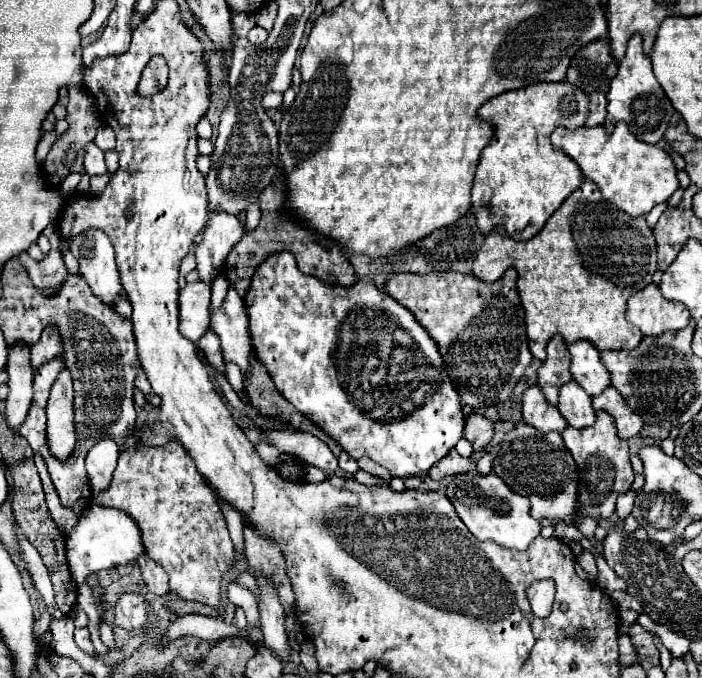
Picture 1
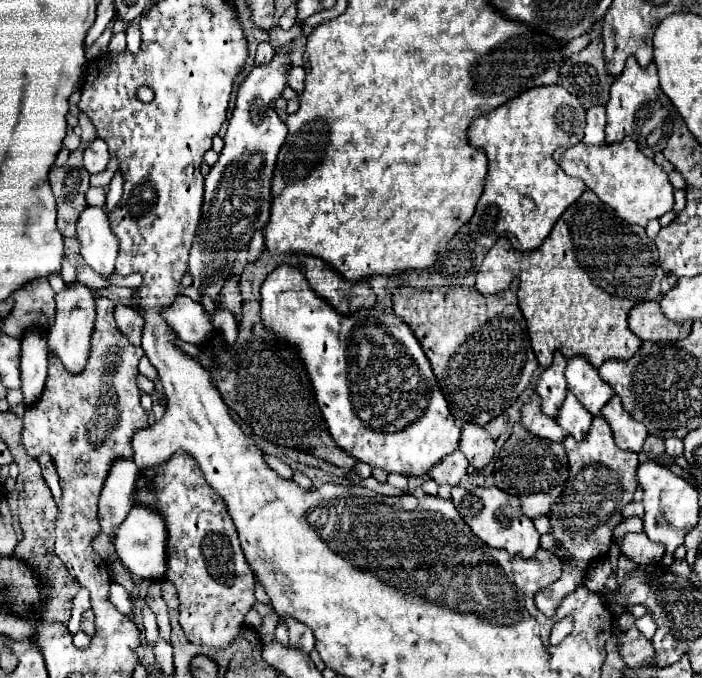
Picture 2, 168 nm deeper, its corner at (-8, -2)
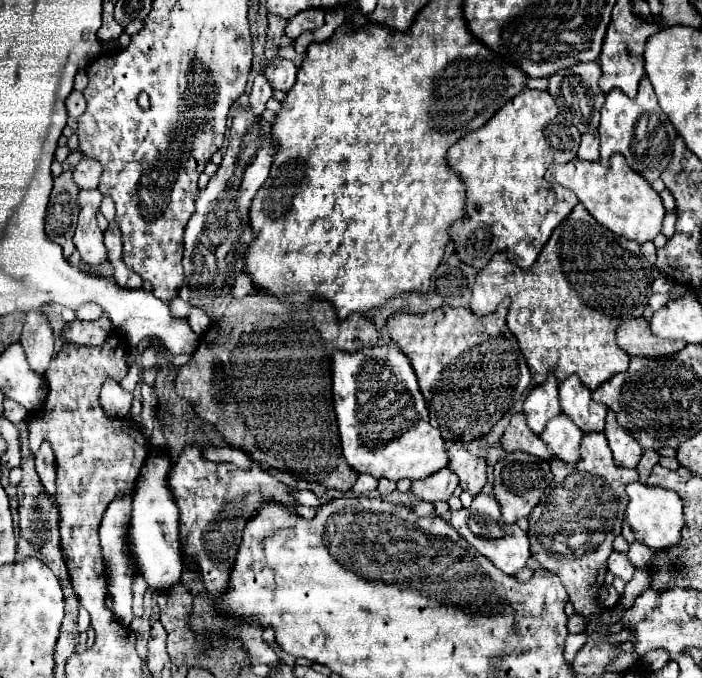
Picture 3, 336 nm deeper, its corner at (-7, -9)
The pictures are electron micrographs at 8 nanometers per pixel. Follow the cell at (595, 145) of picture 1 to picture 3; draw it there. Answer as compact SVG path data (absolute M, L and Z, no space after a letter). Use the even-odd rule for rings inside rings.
M614 153L610 157L608 167L604 167L600 161L578 159L564 165L556 165L552 169L552 181L574 191L580 203L590 211L590 215L616 235L624 235L626 239L644 243L654 239L662 229L662 219L666 211L660 195L642 175L638 175L626 165L626 159L620 153Z

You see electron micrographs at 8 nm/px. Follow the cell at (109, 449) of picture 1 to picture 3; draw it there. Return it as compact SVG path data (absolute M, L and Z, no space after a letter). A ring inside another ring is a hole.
M120 495L108 505L108 509L102 517L102 525L100 525L100 543L102 543L104 563L106 563L108 591L114 597L114 615L124 627L128 627L132 623L132 581L134 581L134 573L136 573L136 569L130 565L128 543L126 543L130 513L132 513L132 495Z

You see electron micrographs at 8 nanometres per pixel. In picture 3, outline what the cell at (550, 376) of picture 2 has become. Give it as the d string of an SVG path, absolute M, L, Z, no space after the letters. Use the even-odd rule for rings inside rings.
M550 373L542 385L536 385L528 393L524 401L524 413L528 417L530 429L534 429L534 433L542 433L546 423L560 411L562 409L558 397L558 379L554 373Z

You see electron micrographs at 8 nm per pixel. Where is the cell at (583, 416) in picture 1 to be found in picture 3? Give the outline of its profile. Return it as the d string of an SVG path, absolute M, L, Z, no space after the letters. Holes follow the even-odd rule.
M560 413L548 421L548 427L540 435L546 445L550 445L554 455L564 459L566 463L574 463L580 459L580 441L584 433L574 425L576 423L568 415Z

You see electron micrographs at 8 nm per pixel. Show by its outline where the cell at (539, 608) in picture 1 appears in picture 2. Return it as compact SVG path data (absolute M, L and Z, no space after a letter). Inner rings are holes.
M595 416L593 424L587 432L587 436L577 442L571 436L567 436L563 442L567 464L569 464L569 478L565 482L563 494L559 496L559 502L551 506L547 518L549 518L549 534L555 538L555 548L563 550L571 562L563 564L563 576L549 588L549 592L541 592L535 596L537 608L541 612L553 612L553 598L563 598L569 592L575 592L579 584L585 580L585 570L595 562L603 560L609 554L609 548L613 544L613 530L617 524L621 524L621 510L625 504L633 500L633 494L637 490L637 454L619 450L613 442L611 428L603 416Z

